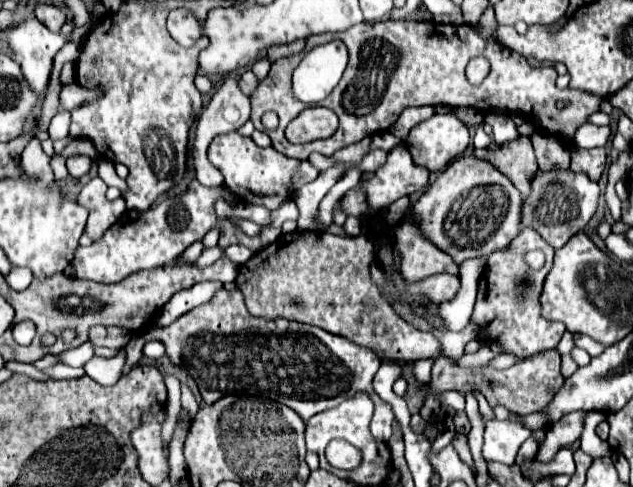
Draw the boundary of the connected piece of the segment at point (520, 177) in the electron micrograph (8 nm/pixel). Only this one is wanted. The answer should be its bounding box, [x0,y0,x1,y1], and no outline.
[473,123,539,198]

